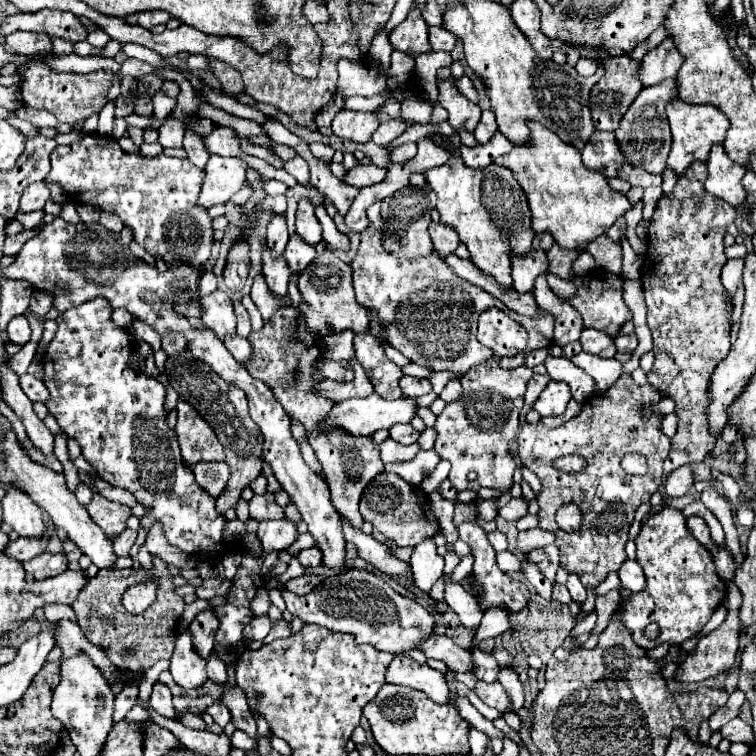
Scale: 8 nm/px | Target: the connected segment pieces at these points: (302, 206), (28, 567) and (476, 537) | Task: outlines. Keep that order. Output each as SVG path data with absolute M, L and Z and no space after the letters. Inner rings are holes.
M306 196L300 198L300 202L298 202L296 232L302 236L302 240L306 240L312 246L316 246L322 240L322 230L314 216L314 204Z
M44 552L28 562L24 562L24 570L28 574L34 576L34 580L44 580L44 578L50 578L50 576L56 576L60 572L64 572L68 568L68 560L66 560L66 554L50 554L50 552Z
M466 522L458 526L460 530L460 540L464 540L474 556L474 568L472 568L472 578L474 582L480 586L480 594L478 594L478 602L482 606L482 610L488 608L502 608L508 614L518 614L520 610L524 610L530 602L530 590L526 588L526 584L522 584L520 580L510 578L506 572L502 572L496 564L496 552L492 548L492 544L488 542L488 534L476 524L476 522Z

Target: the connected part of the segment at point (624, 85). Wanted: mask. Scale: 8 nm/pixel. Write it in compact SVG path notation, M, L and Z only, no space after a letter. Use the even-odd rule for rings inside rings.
M624 56L612 58L612 70L606 70L602 82L590 90L590 112L596 130L616 130L620 118L634 102L642 84L634 80L634 68L638 64Z

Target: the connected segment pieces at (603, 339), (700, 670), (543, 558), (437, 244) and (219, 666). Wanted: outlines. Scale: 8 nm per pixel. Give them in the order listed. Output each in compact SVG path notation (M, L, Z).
M584 328L582 336L580 336L580 342L582 342L584 352L596 354L600 358L614 358L616 356L614 340L604 332L598 332L598 330L592 330L592 328Z
M734 582L728 584L726 588L726 598L722 600L722 604L728 608L728 616L726 620L716 628L712 630L710 634L702 636L698 646L688 654L688 658L678 666L678 674L676 678L680 682L702 682L706 678L712 678L712 676L718 676L718 674L724 674L728 672L732 666L734 666L734 660L736 660L736 652L738 652L738 646L740 646L740 632L738 628L742 628L740 624L740 618L738 618L738 610L742 606L742 594L738 590L738 586Z
M554 544L544 546L542 550L534 550L534 552L530 554L530 560L534 560L534 562L540 566L542 574L544 574L550 582L554 582L556 570L558 570L558 566L560 566L560 562L558 562L558 548L556 548Z
M432 222L430 228L428 228L428 232L430 232L430 238L432 238L434 250L442 252L440 256L446 256L446 254L454 252L456 246L458 246L458 242L460 242L456 230L450 228L450 226L446 226L446 224L442 224L442 222Z
M212 652L210 658L208 658L208 664L206 664L206 672L208 672L208 678L216 684L226 684L226 664L220 660L218 652Z

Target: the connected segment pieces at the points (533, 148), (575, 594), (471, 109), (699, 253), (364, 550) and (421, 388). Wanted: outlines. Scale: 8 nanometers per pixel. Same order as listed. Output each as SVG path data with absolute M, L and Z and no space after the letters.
M528 120L526 124L530 128L530 142L514 146L494 162L508 168L518 184L522 184L532 212L534 232L550 232L562 248L582 252L590 240L604 234L618 216L626 214L630 202L624 194L610 188L606 176L582 164L578 148L562 142L552 130L536 120Z
M570 574L570 576L568 576L568 582L566 582L566 588L570 590L572 600L576 600L576 602L580 602L580 604L586 600L586 588L584 588L584 584L578 580L578 576Z
M440 82L438 90L438 102L442 104L442 108L446 108L450 126L454 130L472 132L480 122L480 108L468 98L464 98L452 82Z
M692 162L686 172L678 178L678 184L674 186L672 194L668 196L662 196L656 204L656 210L654 210L654 216L650 220L650 232L648 232L648 252L646 252L646 260L644 260L644 266L642 266L642 284L644 284L644 294L646 294L646 304L648 304L648 328L652 332L652 338L654 338L654 364L648 372L648 382L654 384L654 388L660 388L662 392L666 392L666 396L674 398L676 400L676 416L678 416L678 432L676 436L670 440L672 442L672 448L670 448L670 454L668 458L664 460L664 472L672 472L684 464L694 464L694 462L702 462L714 448L716 444L716 436L710 434L708 430L708 416L706 416L706 408L710 404L710 392L708 392L708 386L712 382L712 374L716 370L716 366L728 356L730 352L730 314L732 314L732 304L724 292L724 286L720 282L720 270L724 266L724 262L728 260L724 256L724 246L722 246L722 240L724 240L724 234L726 234L726 228L730 224L734 224L736 220L736 208L732 208L730 204L726 204L722 198L716 198L712 196L710 192L706 192L704 188L704 182L706 182L706 176L708 176L708 170L706 170L706 164L704 162Z
M342 518L342 532L344 532L344 540L352 542L358 550L358 558L366 560L368 564L372 564L376 570L380 570L386 576L398 578L402 582L414 582L412 576L412 568L408 562L398 560L390 548L386 548L384 542L378 542L374 536L364 534L362 530L354 528L350 524L350 520Z
M404 376L400 380L400 388L402 388L404 396L412 396L412 398L432 392L432 384L426 378L412 378L412 376Z

